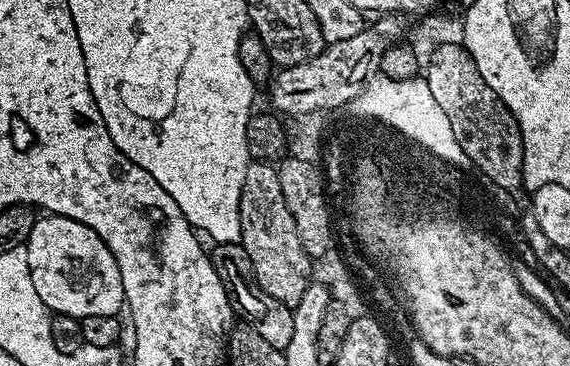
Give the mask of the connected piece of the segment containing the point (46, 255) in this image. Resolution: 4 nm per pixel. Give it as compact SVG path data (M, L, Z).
M46 214L35 217L34 227L24 245L28 252L32 284L40 300L44 300L44 304L55 315L67 314L81 320L88 316L115 316L119 313L118 309L123 309L126 297L124 284L120 280L120 268L104 240L100 240L100 236L92 232L92 228L59 214Z

